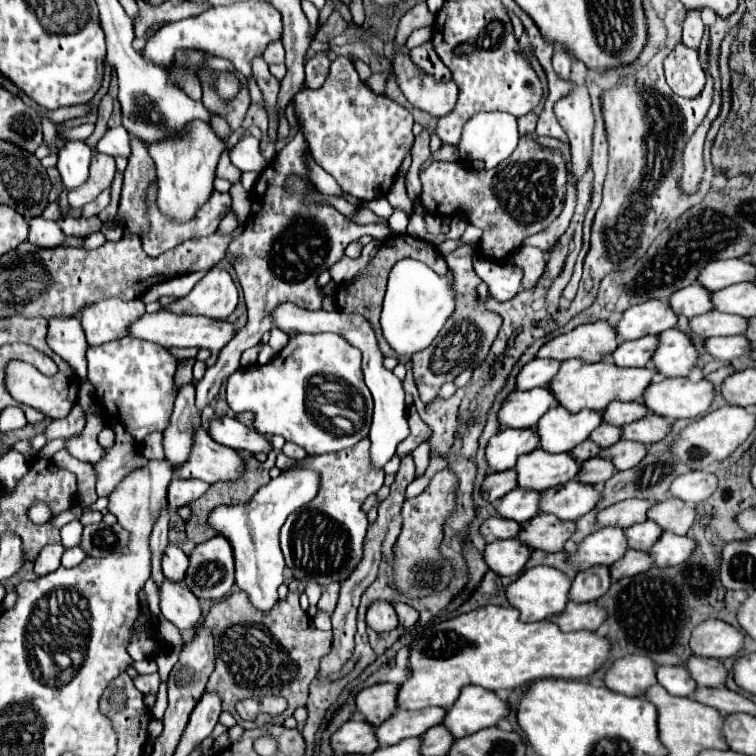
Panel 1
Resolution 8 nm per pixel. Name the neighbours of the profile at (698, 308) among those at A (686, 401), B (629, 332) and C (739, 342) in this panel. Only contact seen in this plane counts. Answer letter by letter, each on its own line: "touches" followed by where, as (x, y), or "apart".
A: apart
B: touches (671, 309)
C: apart

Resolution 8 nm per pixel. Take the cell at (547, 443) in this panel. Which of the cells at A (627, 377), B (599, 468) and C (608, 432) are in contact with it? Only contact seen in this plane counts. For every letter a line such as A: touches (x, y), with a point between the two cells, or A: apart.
A: touches (579, 410)
B: apart
C: touches (594, 429)

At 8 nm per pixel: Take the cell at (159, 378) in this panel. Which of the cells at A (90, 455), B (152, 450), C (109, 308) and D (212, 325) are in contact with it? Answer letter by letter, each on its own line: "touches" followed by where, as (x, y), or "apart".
A: touches (101, 458)
B: touches (145, 439)
C: touches (109, 341)
D: touches (149, 341)

